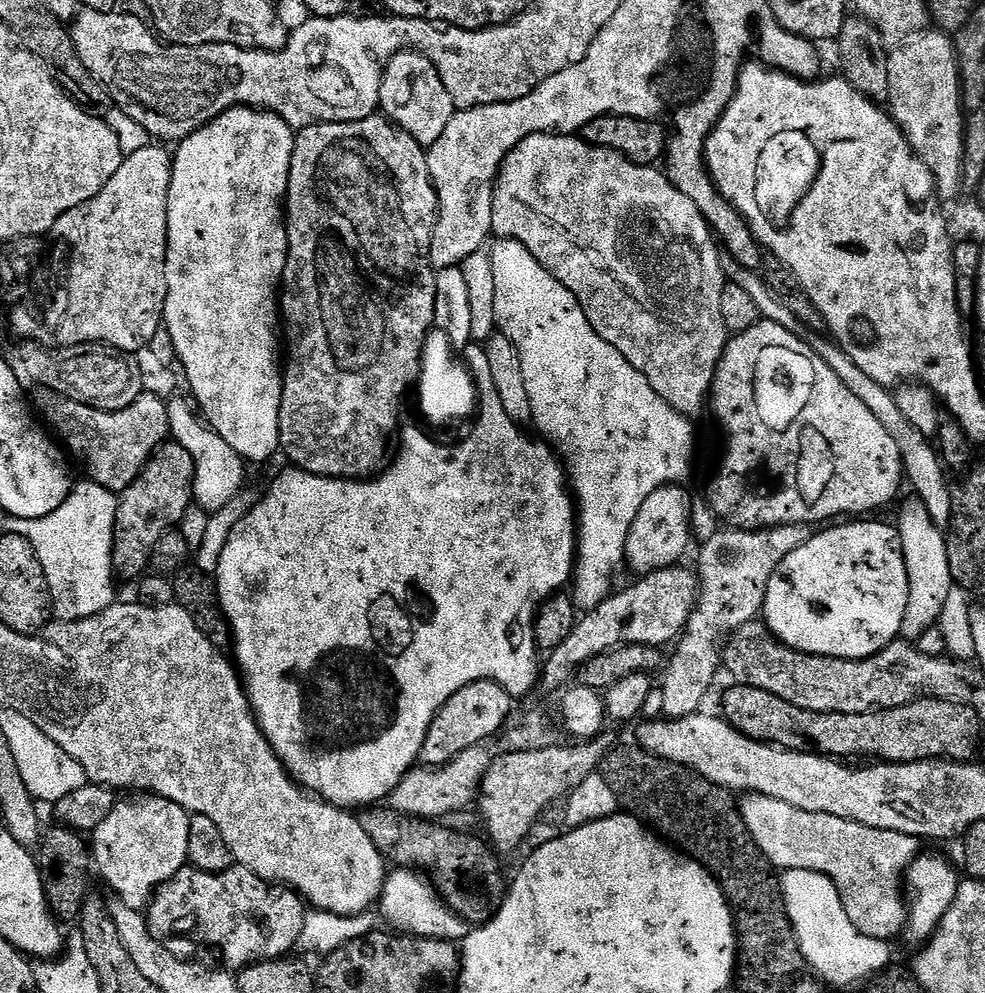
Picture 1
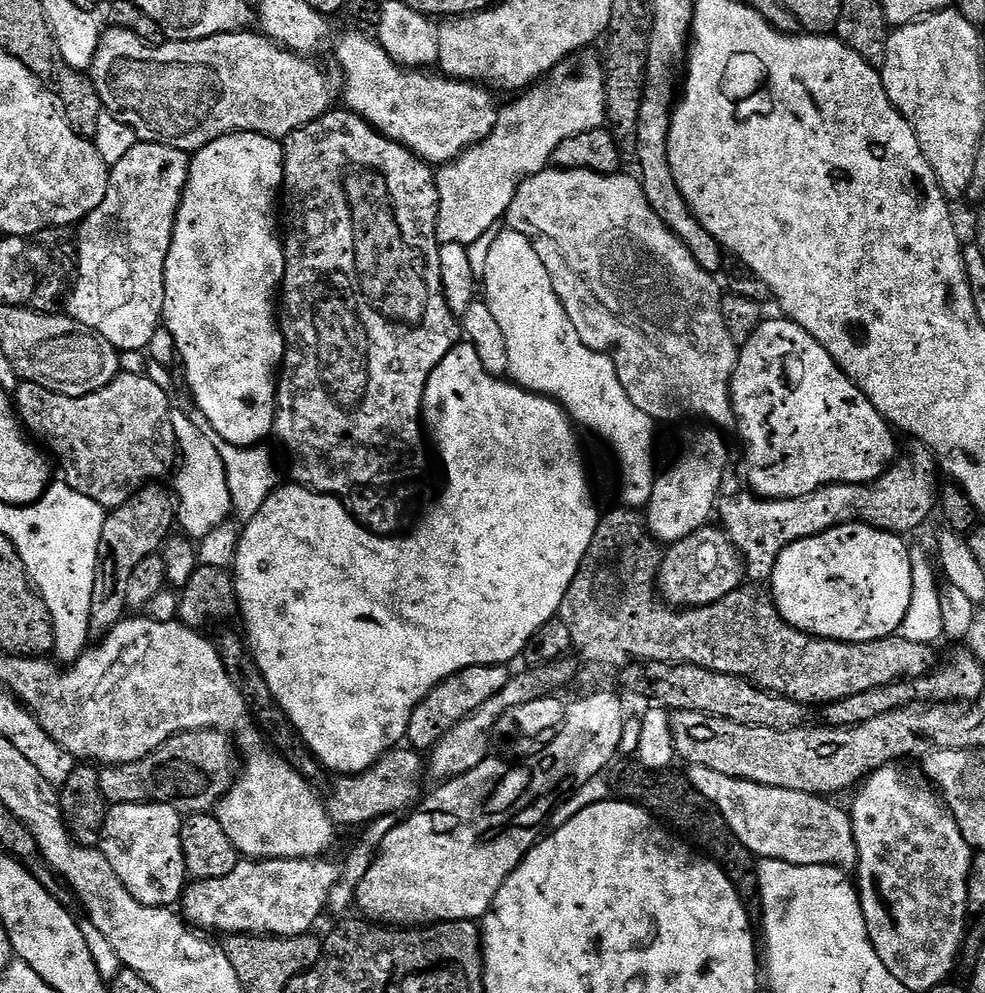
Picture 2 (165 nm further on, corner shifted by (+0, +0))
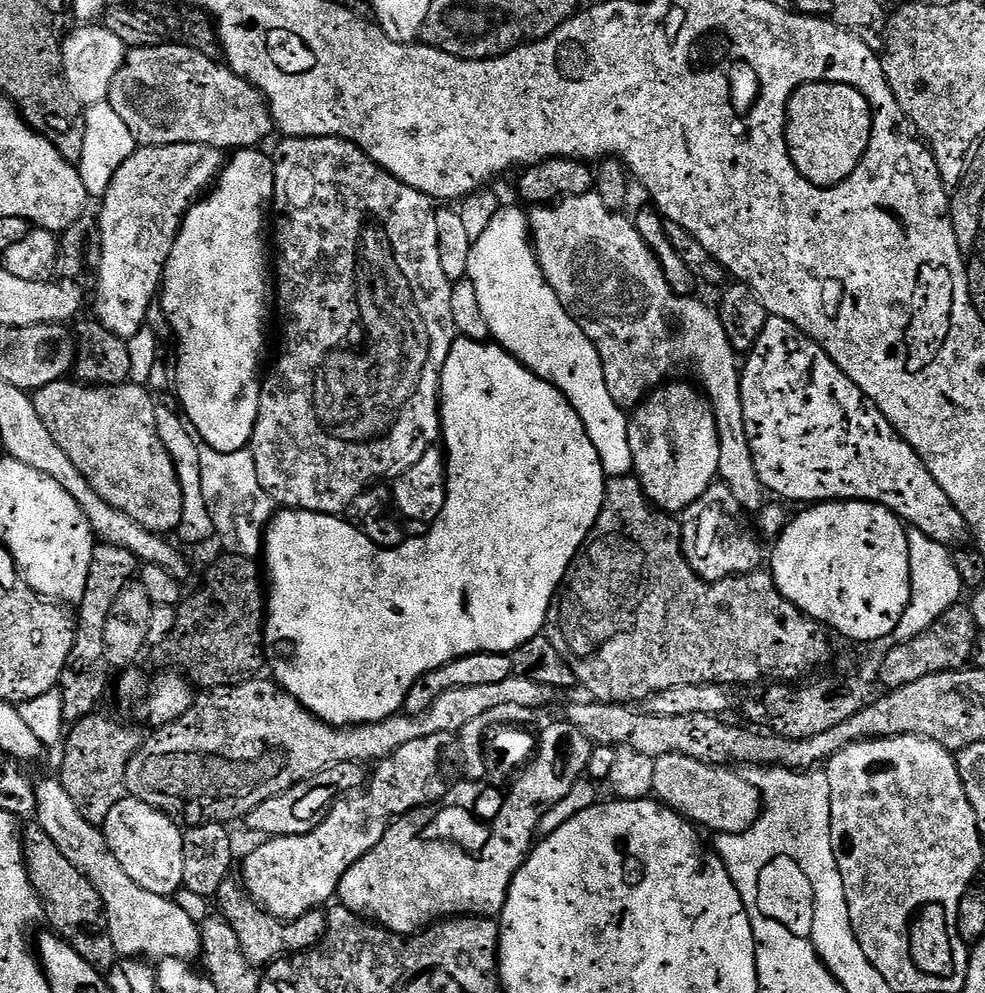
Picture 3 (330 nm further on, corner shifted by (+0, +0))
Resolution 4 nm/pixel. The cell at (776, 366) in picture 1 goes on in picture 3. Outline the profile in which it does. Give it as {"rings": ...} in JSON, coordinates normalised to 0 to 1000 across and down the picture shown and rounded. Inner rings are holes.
{"rings":[[[781,318],[778,332],[758,355],[751,377],[753,417],[757,441],[770,473],[770,481],[785,501],[793,505],[844,506],[847,504],[882,504],[903,512],[922,532],[931,532],[948,546],[975,550],[984,543],[983,527],[960,502],[960,493],[948,485],[936,461],[904,429],[904,425],[875,397],[859,377],[819,336],[798,320]]]}

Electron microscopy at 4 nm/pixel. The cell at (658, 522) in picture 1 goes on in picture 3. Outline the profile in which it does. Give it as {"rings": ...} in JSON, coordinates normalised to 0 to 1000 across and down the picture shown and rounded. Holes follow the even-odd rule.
{"rings":[[[675,385],[654,400],[641,416],[638,444],[646,482],[659,504],[679,518],[693,517],[695,512],[709,506],[709,502],[713,502],[713,497],[717,497],[720,489],[732,478],[731,434],[727,428],[727,418],[719,400],[702,386]]]}

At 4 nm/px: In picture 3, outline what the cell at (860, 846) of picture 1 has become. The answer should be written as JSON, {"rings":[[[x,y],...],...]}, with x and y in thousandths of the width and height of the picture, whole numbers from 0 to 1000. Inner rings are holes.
{"rings":[[[692,759],[665,762],[662,797],[669,809],[682,814],[695,827],[712,835],[724,834],[724,839],[748,842],[757,837],[772,822],[774,807],[771,798],[759,790],[750,776],[739,771],[714,769]]]}

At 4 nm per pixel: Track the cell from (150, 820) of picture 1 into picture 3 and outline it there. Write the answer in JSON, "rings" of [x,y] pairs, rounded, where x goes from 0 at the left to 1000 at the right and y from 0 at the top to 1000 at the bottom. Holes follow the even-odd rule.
{"rings":[[[127,801],[125,806],[108,820],[104,837],[112,860],[120,864],[124,876],[144,892],[144,896],[152,896],[152,900],[160,900],[172,904],[187,894],[187,838],[184,831],[156,812],[144,808],[140,804]]]}

